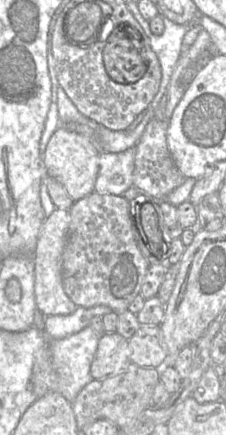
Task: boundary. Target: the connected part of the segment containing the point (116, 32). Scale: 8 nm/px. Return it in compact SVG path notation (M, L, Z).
M114 25L103 49L103 61L108 76L122 84L138 81L147 70L147 64L123 31L125 26L129 25Z

